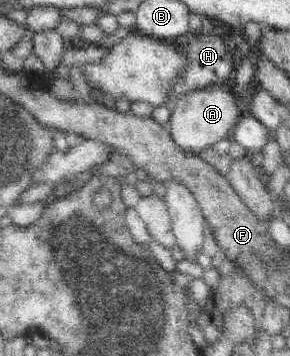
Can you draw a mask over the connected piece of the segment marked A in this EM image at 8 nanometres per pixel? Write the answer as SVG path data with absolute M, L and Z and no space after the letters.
M226 84L210 85L200 91L182 97L171 111L168 129L174 143L187 152L198 154L213 146L217 141L228 138L243 113L235 95L226 88Z

